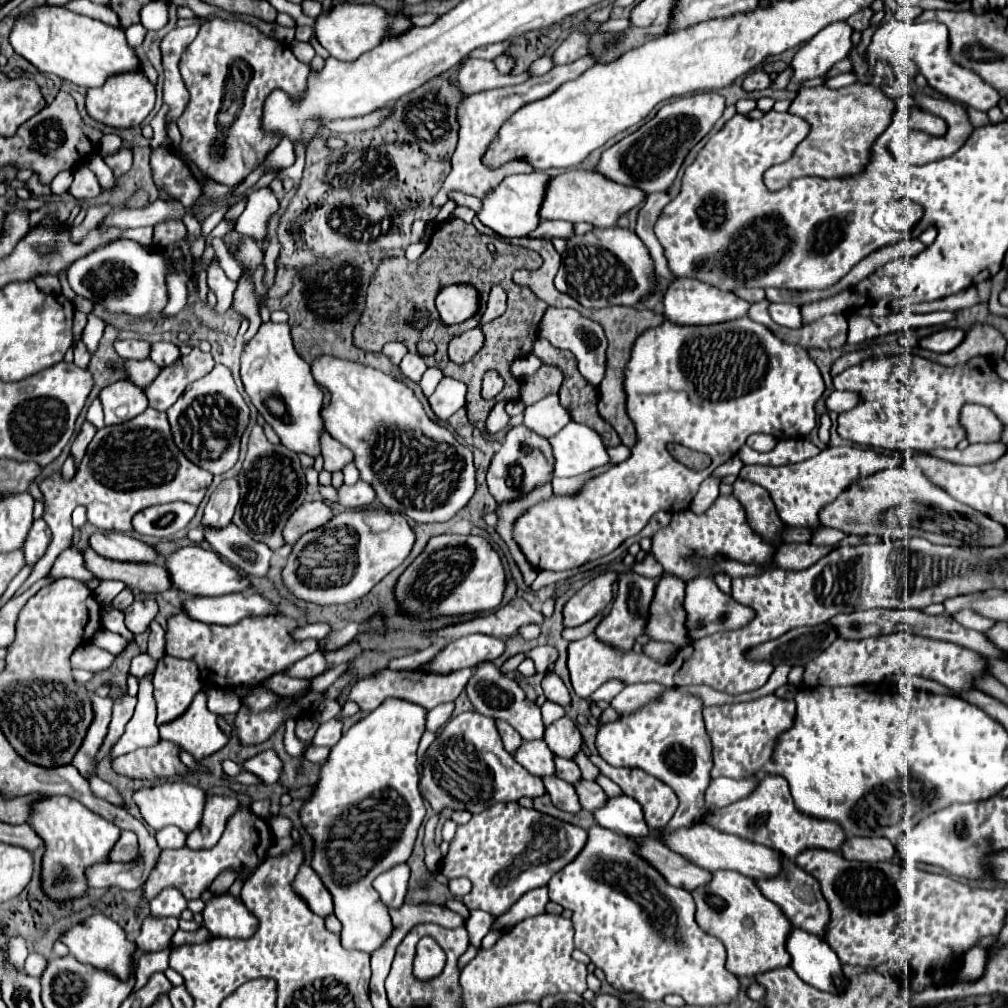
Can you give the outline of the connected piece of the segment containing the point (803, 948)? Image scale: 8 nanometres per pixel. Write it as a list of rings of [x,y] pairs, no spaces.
[[[792,928],[786,950],[792,956],[790,966],[806,984],[822,992],[846,990],[848,980],[842,974],[836,952],[826,944],[826,940],[818,940],[818,936],[806,930]]]

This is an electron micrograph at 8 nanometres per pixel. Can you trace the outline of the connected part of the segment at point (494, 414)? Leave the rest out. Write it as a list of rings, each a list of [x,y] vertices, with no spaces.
[[[496,402],[490,410],[490,416],[486,418],[486,432],[496,434],[502,428],[504,428],[504,424],[502,424],[502,402]]]

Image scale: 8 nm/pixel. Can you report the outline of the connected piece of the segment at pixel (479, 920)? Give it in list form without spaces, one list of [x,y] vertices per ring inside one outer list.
[[[470,910],[468,920],[464,922],[468,934],[470,934],[470,944],[480,948],[482,938],[490,932],[490,924],[492,924],[494,916],[488,916],[486,912],[478,912],[478,910]]]

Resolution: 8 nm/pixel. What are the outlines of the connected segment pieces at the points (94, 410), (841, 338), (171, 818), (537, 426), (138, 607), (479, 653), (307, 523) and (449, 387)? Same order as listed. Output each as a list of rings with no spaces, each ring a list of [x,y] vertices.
[[[94,400],[92,406],[88,408],[88,416],[86,420],[96,428],[96,430],[102,430],[106,424],[104,424],[104,416],[102,416],[102,406],[100,406],[100,400]]]
[[[824,316],[822,320],[816,320],[814,324],[800,326],[798,330],[790,330],[784,326],[778,326],[772,318],[766,320],[766,326],[780,336],[786,342],[800,344],[802,348],[838,348],[846,344],[846,330],[848,324],[844,322],[844,316]]]
[[[176,780],[176,782],[158,784],[158,786],[152,786],[152,788],[140,788],[140,790],[134,792],[132,800],[140,808],[140,814],[146,820],[146,824],[150,824],[154,830],[160,830],[164,826],[174,824],[174,826],[178,826],[180,830],[184,830],[188,834],[200,824],[202,808],[204,808],[204,802],[206,802],[206,794],[198,786],[192,786],[188,782]]]
[[[546,396],[540,402],[526,408],[524,424],[532,428],[536,434],[542,434],[544,438],[554,436],[570,422],[568,412],[560,406],[558,396]]]
[[[152,598],[136,600],[132,606],[124,610],[124,614],[126,614],[126,628],[132,634],[142,634],[158,614],[158,604]]]
[[[470,634],[450,642],[442,652],[438,652],[430,664],[428,672],[454,672],[462,668],[474,668],[482,660],[496,660],[504,654],[504,642],[486,634]]]
[[[306,502],[290,514],[282,538],[286,544],[294,544],[304,532],[310,532],[318,526],[324,526],[332,518],[332,510],[326,502]]]
[[[442,378],[434,394],[428,398],[432,412],[438,420],[448,420],[456,410],[464,406],[466,386],[454,378]]]

